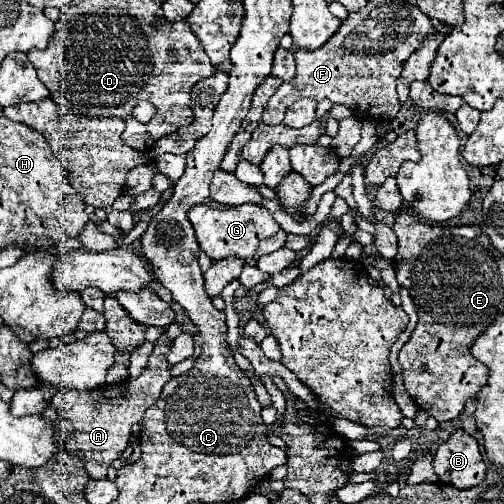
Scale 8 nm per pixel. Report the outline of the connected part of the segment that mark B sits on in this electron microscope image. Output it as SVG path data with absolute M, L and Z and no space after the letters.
M456 430L448 442L442 442L434 456L434 472L444 484L468 490L486 476L486 464L480 456L476 438Z

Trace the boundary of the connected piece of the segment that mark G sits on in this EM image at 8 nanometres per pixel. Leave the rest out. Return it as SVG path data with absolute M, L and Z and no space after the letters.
M198 204L188 212L188 220L194 226L196 240L200 248L216 262L226 256L244 256L250 260L258 250L260 240L274 236L280 230L280 224L270 216L270 212L260 204L242 204L234 208L214 208L208 204Z

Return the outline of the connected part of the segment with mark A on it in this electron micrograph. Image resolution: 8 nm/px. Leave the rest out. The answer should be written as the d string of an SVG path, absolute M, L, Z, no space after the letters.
M162 334L154 352L150 354L150 362L146 370L136 380L128 378L120 384L102 386L100 390L94 390L94 392L66 390L54 396L52 406L56 410L62 410L62 416L70 420L76 428L74 436L70 436L70 440L66 440L64 446L84 462L84 470L88 472L90 478L94 480L106 478L110 464L118 460L120 454L126 450L132 436L132 426L144 418L144 412L150 408L150 404L154 404L154 400L158 400L162 386L170 380L172 366L166 364L166 352L170 350L168 346L170 346L170 340L166 334Z

